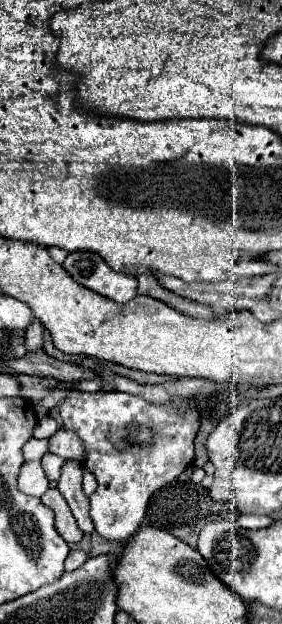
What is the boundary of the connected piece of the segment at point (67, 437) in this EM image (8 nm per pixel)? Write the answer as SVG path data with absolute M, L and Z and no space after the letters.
M63 427L58 429L58 433L54 437L48 439L50 441L50 453L64 457L64 459L72 459L72 461L84 461L86 451L82 449L82 441L80 437L72 431L68 431Z

